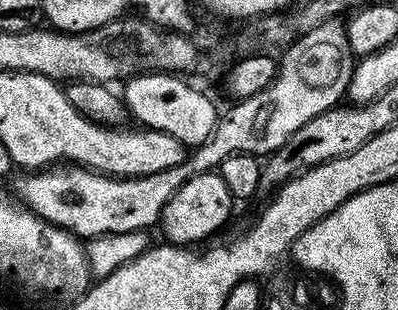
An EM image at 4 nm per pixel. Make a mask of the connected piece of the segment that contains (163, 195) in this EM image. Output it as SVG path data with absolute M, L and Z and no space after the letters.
M335 19L318 26L292 42L281 54L278 74L266 89L234 103L230 114L214 126L209 141L199 145L181 165L156 171L147 177L112 177L73 163L30 171L18 181L23 205L47 225L68 229L82 239L101 239L107 235L129 235L159 224L164 207L172 195L197 173L217 170L224 159L237 153L269 155L275 153L304 123L335 108L347 96L356 56L349 45L347 26Z

